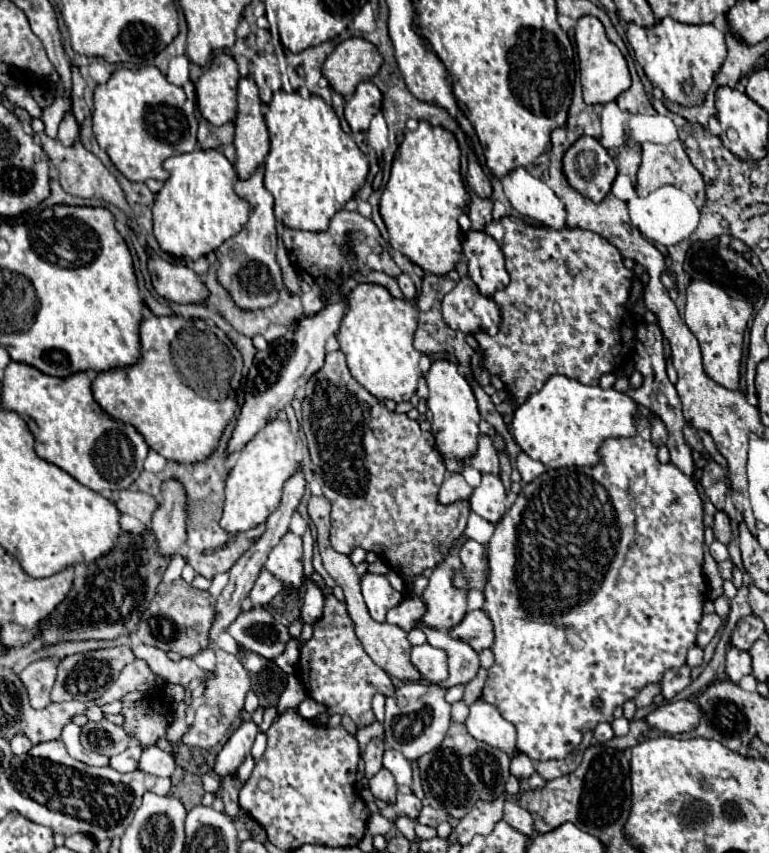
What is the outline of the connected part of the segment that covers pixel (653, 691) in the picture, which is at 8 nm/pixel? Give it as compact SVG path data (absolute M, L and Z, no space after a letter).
M657 683L647 685L645 689L641 689L641 691L637 693L637 697L635 697L633 701L635 701L635 705L637 705L637 707L647 707L647 705L651 705L651 703L653 703L653 697L655 697L659 691L661 691L661 687L659 687Z

